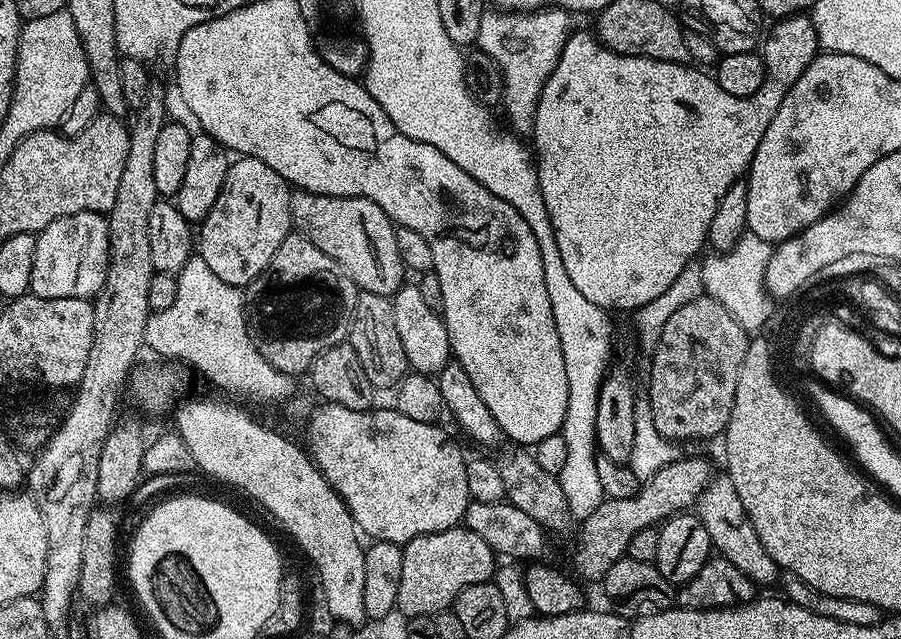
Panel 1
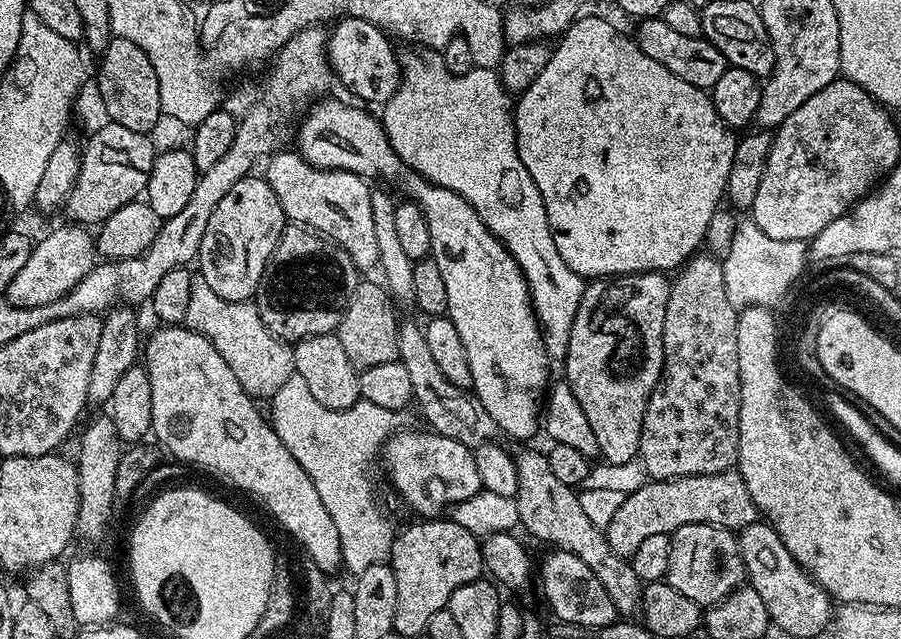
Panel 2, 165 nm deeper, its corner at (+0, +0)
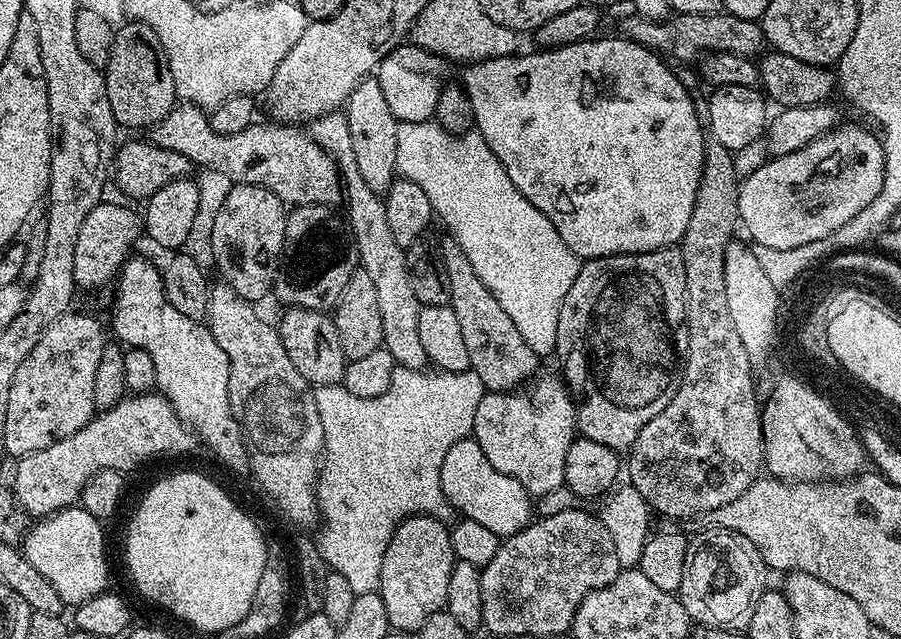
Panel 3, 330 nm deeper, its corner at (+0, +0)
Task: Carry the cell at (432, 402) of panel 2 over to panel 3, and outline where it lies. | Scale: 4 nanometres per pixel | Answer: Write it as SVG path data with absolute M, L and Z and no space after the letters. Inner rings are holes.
M343 111L331 112L322 118L313 120L310 125L310 135L322 150L331 154L336 162L336 168L340 172L342 181L342 196L348 200L348 212L346 211L346 223L352 230L352 239L356 242L356 254L359 267L366 269L370 278L374 278L374 290L378 293L378 310L382 310L382 334L384 342L382 347L390 350L394 362L401 368L419 368L423 369L428 364L426 358L426 349L422 347L422 341L418 335L418 314L421 305L418 298L414 298L414 289L410 287L410 278L406 270L405 249L394 242L394 233L390 230L390 222L386 222L386 206L381 193L370 190L366 186L365 179L362 178L361 171L358 170L358 162L354 162L354 142L350 138L350 126L348 125L347 115Z

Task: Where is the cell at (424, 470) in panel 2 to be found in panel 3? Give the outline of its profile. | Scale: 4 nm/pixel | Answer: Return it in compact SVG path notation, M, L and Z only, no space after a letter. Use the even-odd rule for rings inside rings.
M471 438L459 440L450 446L446 462L442 462L442 490L449 504L463 519L486 526L500 538L521 532L534 516L533 497L518 482L514 482L514 478L494 470L494 466L486 462L482 446Z

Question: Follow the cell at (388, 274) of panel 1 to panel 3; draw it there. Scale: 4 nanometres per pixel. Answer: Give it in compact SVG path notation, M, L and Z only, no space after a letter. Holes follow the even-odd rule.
M180 102L164 121L151 129L150 140L159 148L182 154L197 169L209 168L210 171L225 176L232 184L260 184L288 206L301 204L336 206L336 203L341 203L342 181L331 154L322 150L322 146L318 146L318 142L314 142L307 131L297 130L295 127L279 122L267 123L253 122L246 130L226 136L214 130L209 113L205 109Z

